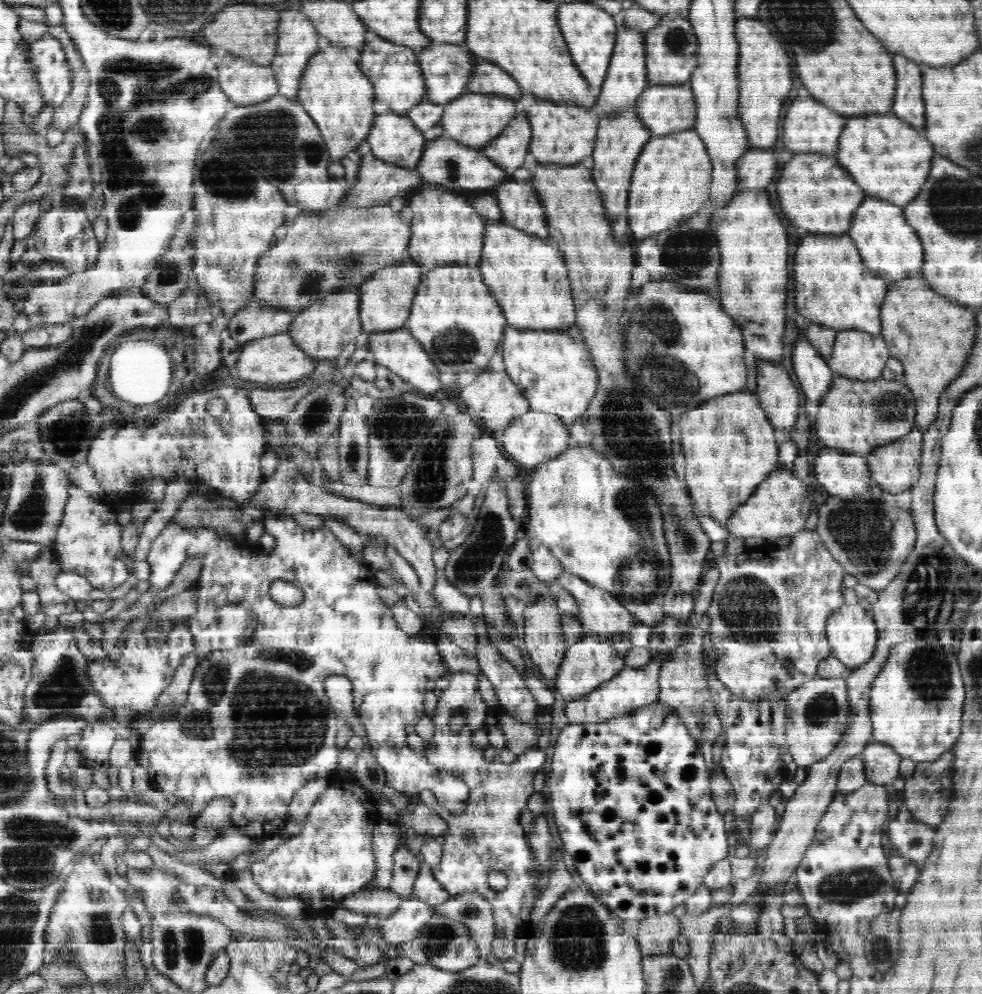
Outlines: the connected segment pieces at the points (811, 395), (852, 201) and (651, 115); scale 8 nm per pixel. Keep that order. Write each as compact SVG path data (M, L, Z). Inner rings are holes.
M802 338L792 354L794 372L800 384L800 390L804 392L808 404L805 412L808 420L813 424L820 402L827 396L828 388L832 387L834 373L827 361L819 356L816 348L812 348L806 338Z
M810 153L793 155L778 178L778 204L786 218L796 228L806 228L810 234L848 234L853 224L854 210L866 198L854 177L846 172L836 155Z
M689 81L681 85L649 85L634 107L652 137L695 125L696 103Z

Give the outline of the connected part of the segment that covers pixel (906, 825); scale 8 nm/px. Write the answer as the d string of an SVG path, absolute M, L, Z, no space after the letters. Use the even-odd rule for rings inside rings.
M904 801L898 806L898 814L886 826L892 849L905 860L924 862L932 852L932 828L914 820Z

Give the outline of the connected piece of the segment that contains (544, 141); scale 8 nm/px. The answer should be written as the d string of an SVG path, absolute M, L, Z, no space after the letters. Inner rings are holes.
M523 94L523 96L524 98L515 102L516 108L522 110L532 124L530 152L538 163L573 166L580 164L584 158L592 156L600 120L595 108L580 108L573 104L554 104L532 94Z

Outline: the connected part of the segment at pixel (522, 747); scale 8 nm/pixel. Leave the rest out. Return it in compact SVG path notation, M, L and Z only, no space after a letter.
M499 712L498 727L504 733L505 748L518 756L532 749L538 738L538 727L535 724L522 723Z

